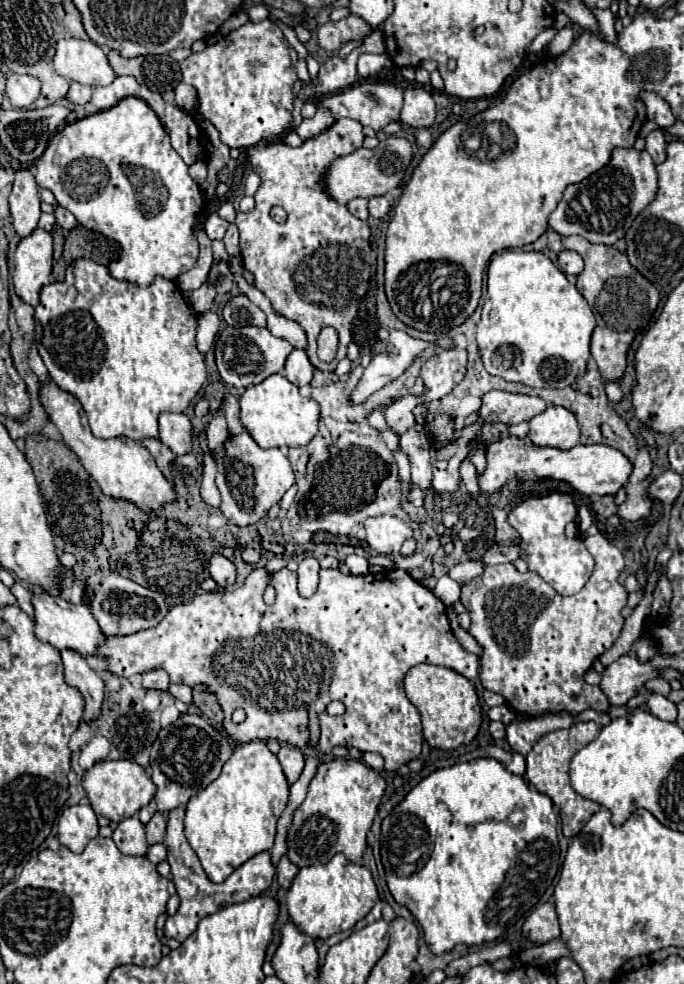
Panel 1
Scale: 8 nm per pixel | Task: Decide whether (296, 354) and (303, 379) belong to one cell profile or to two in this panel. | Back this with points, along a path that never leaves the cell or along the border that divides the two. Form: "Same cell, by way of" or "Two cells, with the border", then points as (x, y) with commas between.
Same cell, by way of (303, 377)

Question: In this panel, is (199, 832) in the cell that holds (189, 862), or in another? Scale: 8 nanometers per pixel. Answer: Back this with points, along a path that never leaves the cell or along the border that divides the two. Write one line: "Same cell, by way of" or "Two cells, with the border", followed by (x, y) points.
Two cells, with the border (186, 808), (184, 820), (185, 837), (187, 837), (191, 847), (195, 850), (197, 857), (199, 857), (207, 877), (213, 883), (219, 884), (224, 881)

